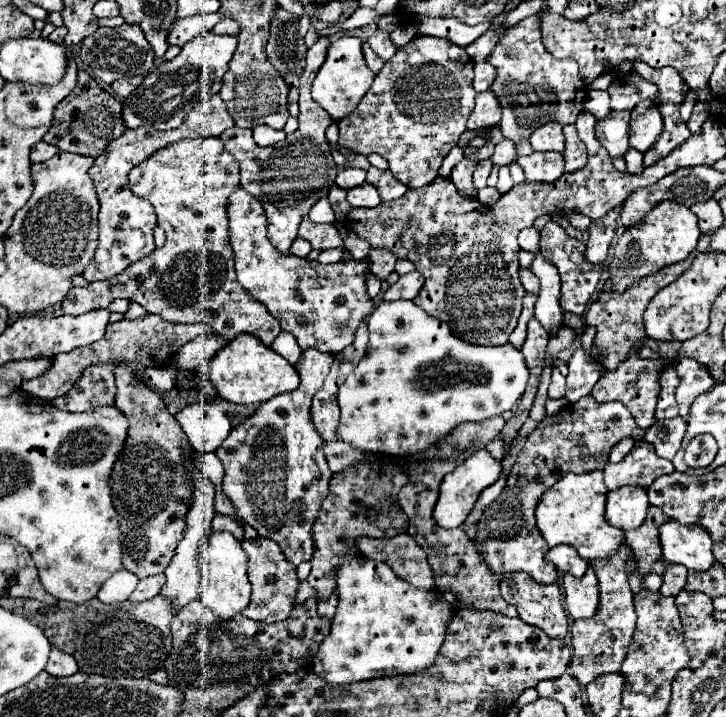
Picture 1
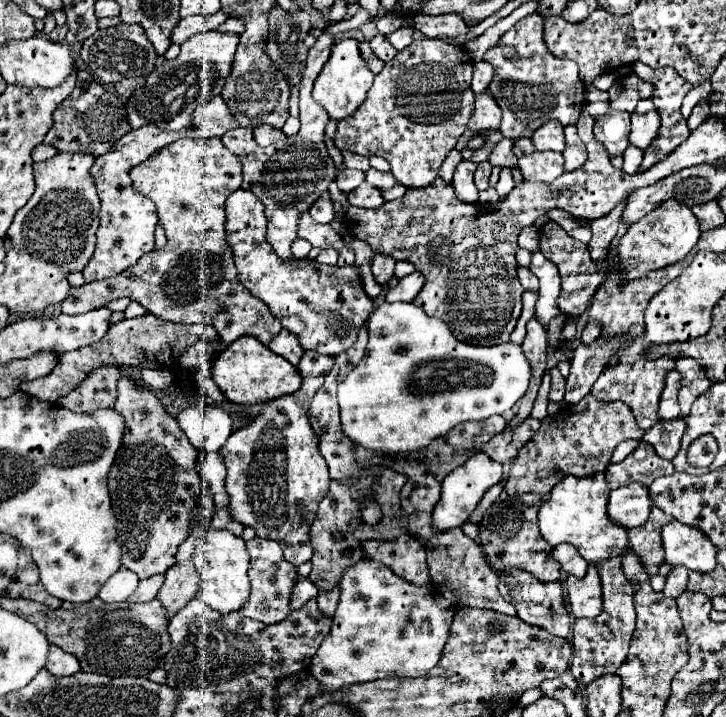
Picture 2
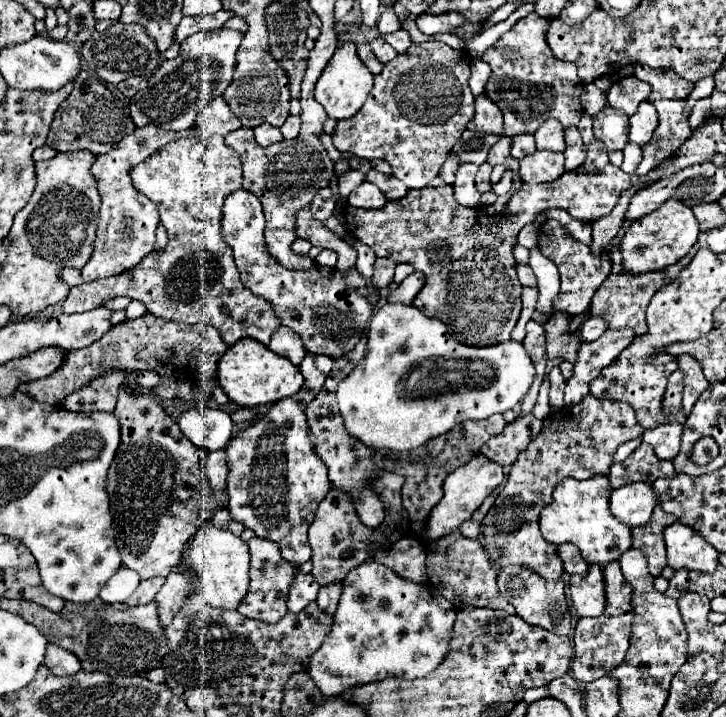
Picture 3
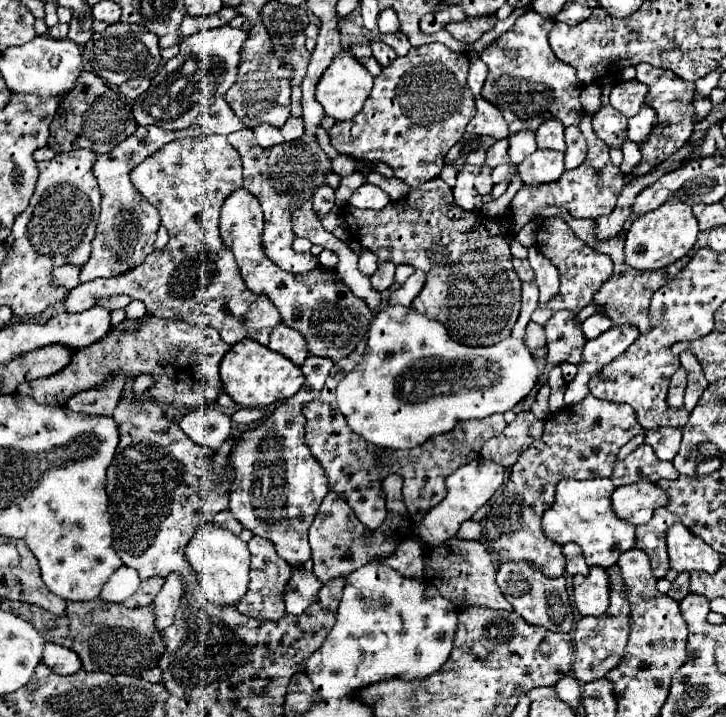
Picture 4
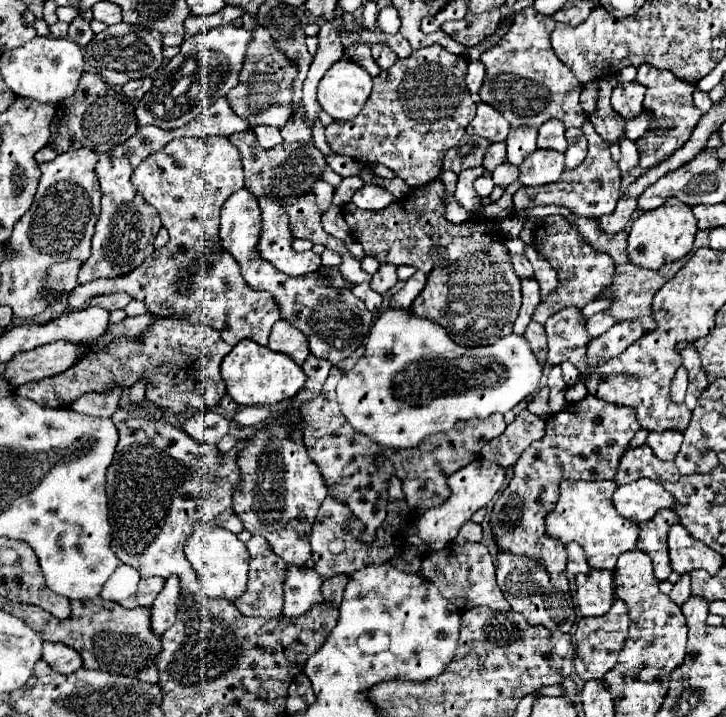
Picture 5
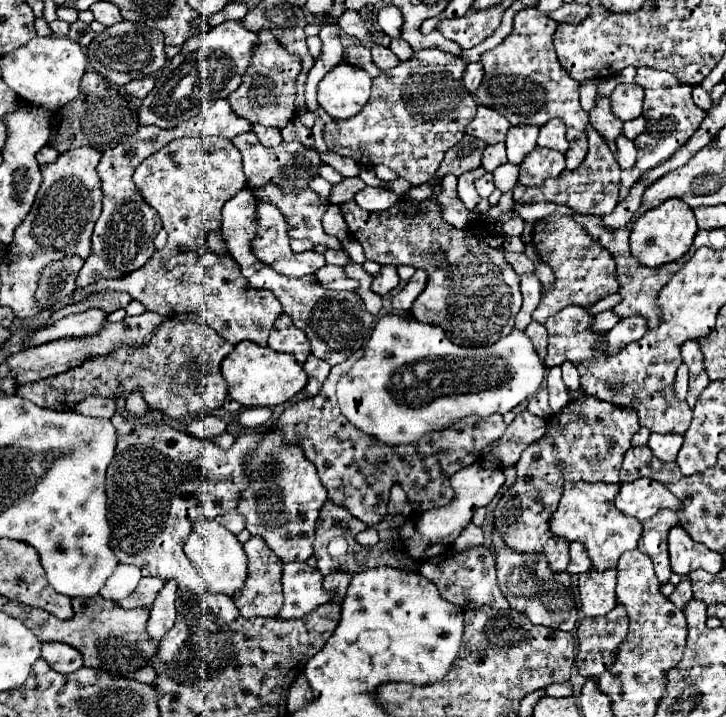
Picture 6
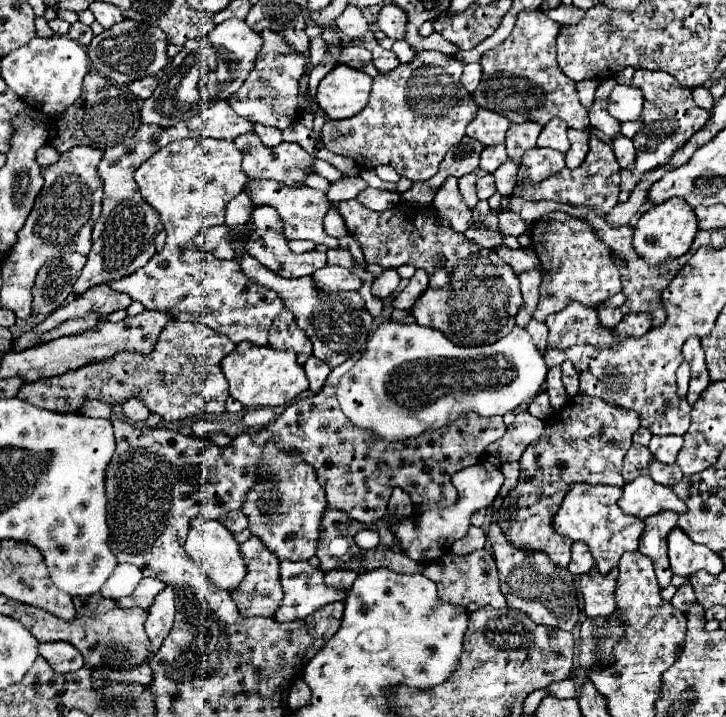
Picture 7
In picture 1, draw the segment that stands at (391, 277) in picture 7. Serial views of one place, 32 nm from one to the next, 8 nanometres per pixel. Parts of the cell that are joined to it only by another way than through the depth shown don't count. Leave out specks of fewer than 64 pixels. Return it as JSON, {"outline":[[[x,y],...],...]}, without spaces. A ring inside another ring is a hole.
{"outline":[[[370,248],[372,274],[378,276],[380,280],[386,280],[388,278],[388,274],[394,270],[396,260],[398,258],[392,254],[392,250],[386,250],[386,248]]]}

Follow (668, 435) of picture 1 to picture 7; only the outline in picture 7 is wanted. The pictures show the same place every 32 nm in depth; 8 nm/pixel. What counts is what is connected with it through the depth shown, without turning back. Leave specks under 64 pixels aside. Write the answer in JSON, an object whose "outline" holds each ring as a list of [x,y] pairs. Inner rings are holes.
{"outline":[[[652,436],[648,448],[656,460],[672,464],[676,462],[676,454],[682,448],[682,436]]]}

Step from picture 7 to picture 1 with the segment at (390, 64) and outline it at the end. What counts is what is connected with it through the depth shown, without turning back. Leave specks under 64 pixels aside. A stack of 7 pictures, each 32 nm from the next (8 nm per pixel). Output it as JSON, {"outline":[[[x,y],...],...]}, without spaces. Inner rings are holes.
{"outline":[[[374,30],[372,36],[368,38],[368,44],[370,48],[384,60],[390,60],[396,52],[396,46],[394,42],[390,40],[390,32],[382,32],[382,30]]]}

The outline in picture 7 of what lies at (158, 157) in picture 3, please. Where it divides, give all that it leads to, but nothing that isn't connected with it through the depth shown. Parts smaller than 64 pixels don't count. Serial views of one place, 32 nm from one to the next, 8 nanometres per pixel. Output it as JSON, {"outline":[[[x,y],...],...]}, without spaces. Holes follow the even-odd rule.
{"outline":[[[216,138],[176,140],[148,158],[136,170],[134,180],[142,198],[158,210],[164,222],[168,234],[166,246],[156,252],[144,268],[124,280],[106,282],[106,286],[128,294],[148,310],[158,310],[178,320],[208,324],[234,344],[248,340],[256,346],[266,346],[268,330],[274,318],[284,310],[282,300],[276,292],[246,280],[236,260],[220,260],[206,254],[196,242],[200,232],[224,222],[228,200],[242,192],[248,182],[242,170],[242,154],[234,142]]]}

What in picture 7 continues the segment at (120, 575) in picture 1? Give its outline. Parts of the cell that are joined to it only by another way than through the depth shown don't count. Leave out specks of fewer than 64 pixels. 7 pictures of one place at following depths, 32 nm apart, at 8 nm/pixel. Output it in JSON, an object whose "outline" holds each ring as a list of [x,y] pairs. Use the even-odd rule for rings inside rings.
{"outline":[[[118,564],[116,570],[112,572],[112,576],[106,580],[100,594],[110,600],[120,600],[120,598],[130,596],[134,592],[140,578],[142,578],[140,568],[136,568],[132,564]]]}

